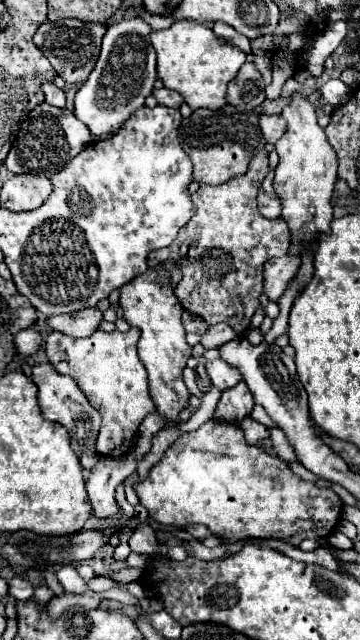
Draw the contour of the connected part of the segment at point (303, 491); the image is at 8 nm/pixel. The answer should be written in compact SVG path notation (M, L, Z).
M206 421L206 423L204 423L202 427L198 427L196 431L180 435L180 437L164 451L162 459L150 469L148 477L142 479L142 481L138 481L138 483L134 485L134 491L136 491L138 499L140 499L140 505L144 505L144 507L148 509L152 521L156 521L156 523L160 523L160 525L176 525L176 527L184 529L188 523L204 523L214 535L226 535L226 537L224 537L226 541L236 541L236 539L246 539L246 537L278 537L278 539L288 541L288 543L294 545L294 547L298 547L302 539L316 539L316 541L326 539L326 537L334 531L338 519L342 517L342 507L344 507L342 499L340 499L332 489L316 487L314 483L302 481L300 477L296 477L296 475L288 469L288 463L286 463L286 461L276 459L276 457L270 457L266 451L262 451L262 449L258 449L258 447L254 447L254 445L248 445L246 439L244 439L244 435L242 435L242 431L240 431L240 425L236 425L236 423L226 423L226 421Z

